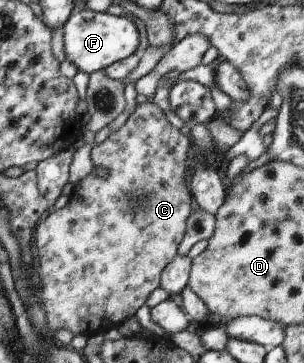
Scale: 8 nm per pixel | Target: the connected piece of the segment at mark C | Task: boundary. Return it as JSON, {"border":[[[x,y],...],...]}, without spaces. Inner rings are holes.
{"border":[[[144,102],[138,104],[133,113],[127,119],[119,131],[111,132],[107,139],[100,145],[95,145],[92,149],[92,162],[95,167],[105,169],[105,175],[95,173],[87,175],[82,179],[76,189],[72,191],[70,200],[60,210],[55,210],[47,218],[36,225],[34,229],[33,241],[35,241],[35,251],[37,251],[37,261],[39,261],[39,281],[42,281],[42,290],[37,289],[37,296],[44,309],[47,321],[47,329],[57,331],[68,329],[74,336],[79,334],[93,335],[105,333],[111,327],[117,327],[122,321],[133,317],[154,289],[161,287],[162,274],[169,263],[173,262],[178,255],[178,247],[186,232],[186,221],[191,215],[191,195],[185,185],[187,177],[187,157],[189,157],[189,137],[183,135],[181,130],[177,131],[163,115],[163,111],[154,102]]]}

